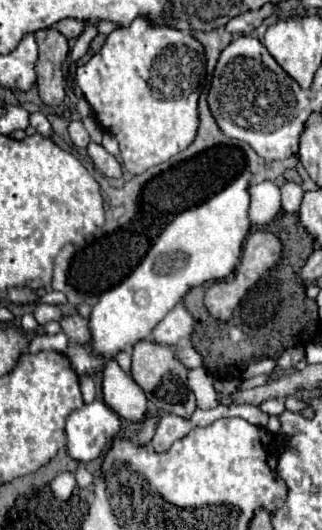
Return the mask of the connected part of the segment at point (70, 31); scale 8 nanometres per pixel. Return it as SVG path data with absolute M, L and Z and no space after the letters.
M62 20L60 24L56 24L56 28L70 40L70 38L78 38L84 32L86 22L80 22L80 20Z

